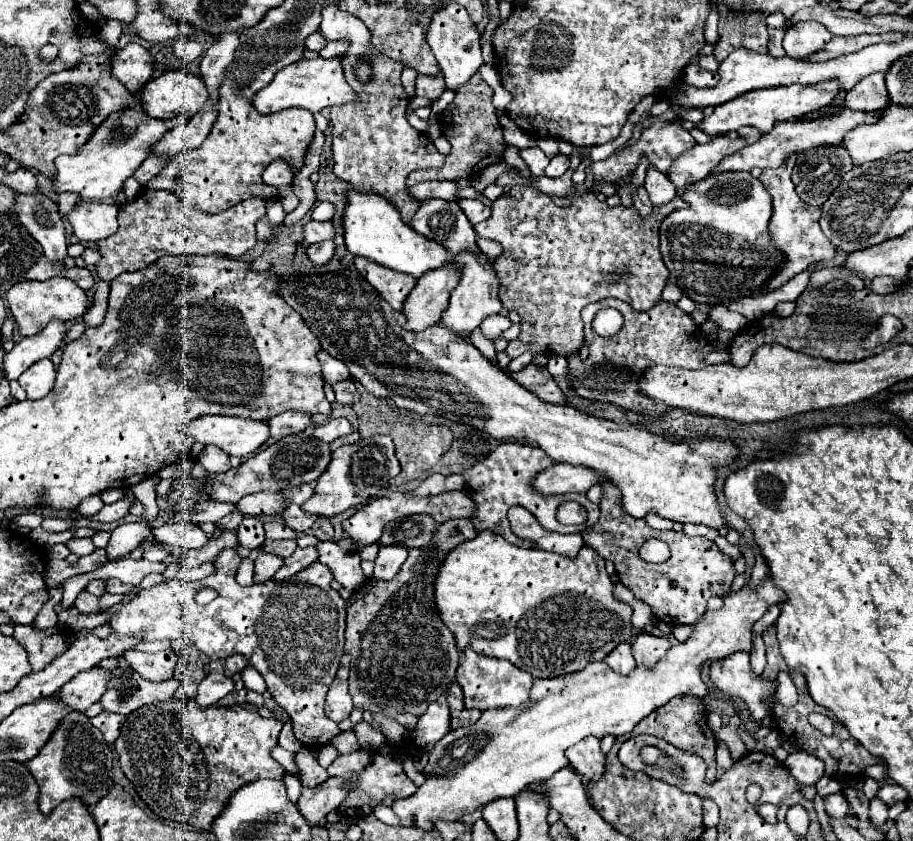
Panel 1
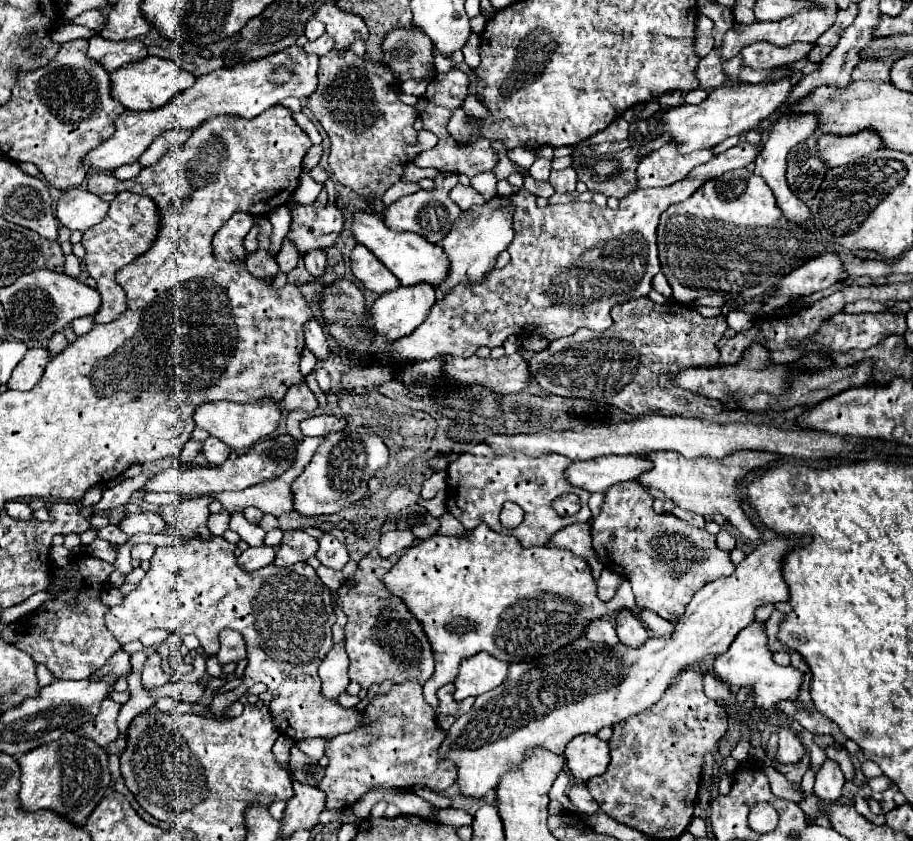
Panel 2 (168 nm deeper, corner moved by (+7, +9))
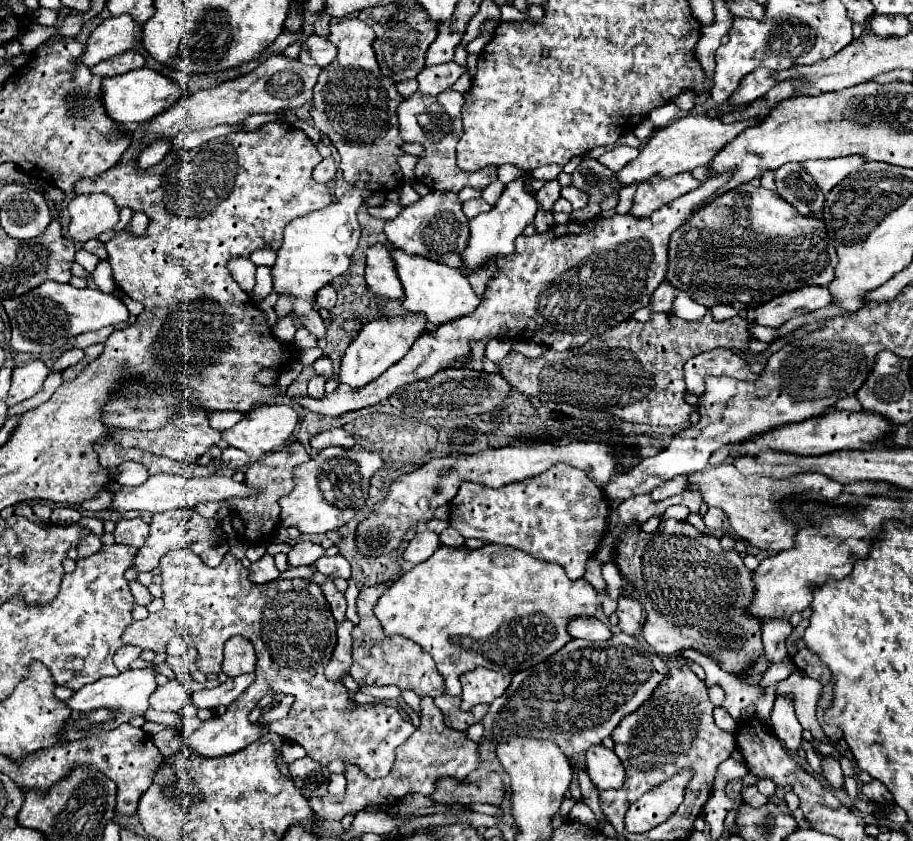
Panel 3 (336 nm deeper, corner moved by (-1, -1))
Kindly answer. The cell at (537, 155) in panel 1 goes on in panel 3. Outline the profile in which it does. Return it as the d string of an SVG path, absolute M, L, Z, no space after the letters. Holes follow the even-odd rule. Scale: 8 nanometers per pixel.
M502 165L502 167L498 167L498 179L504 183L504 185L508 185L510 181L514 181L514 179L518 179L518 177L522 177L524 173L522 171L518 171L518 167L514 167L514 165Z

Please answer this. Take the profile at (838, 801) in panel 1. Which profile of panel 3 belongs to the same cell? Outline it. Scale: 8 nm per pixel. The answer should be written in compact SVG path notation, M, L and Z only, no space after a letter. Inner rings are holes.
M822 757L822 769L824 769L824 777L828 779L828 783L834 789L842 789L844 785L844 775L840 769L840 761L834 757Z

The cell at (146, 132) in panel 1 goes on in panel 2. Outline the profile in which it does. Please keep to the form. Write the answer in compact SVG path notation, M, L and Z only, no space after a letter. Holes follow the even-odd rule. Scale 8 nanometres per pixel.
M292 45L290 49L284 49L280 53L274 53L270 57L264 57L262 61L248 61L242 65L234 65L230 69L222 67L218 71L206 73L196 77L196 83L186 89L186 93L178 93L178 97L174 97L168 105L164 105L162 109L154 109L154 111L124 111L116 121L114 121L114 135L104 139L98 147L94 147L82 161L84 167L88 169L96 169L96 171L104 171L104 173L112 173L114 169L118 169L120 165L126 163L136 163L138 157L148 149L148 145L162 135L168 129L196 129L202 121L206 121L208 117L214 115L238 115L238 117L246 117L252 119L260 113L264 113L266 109L270 109L272 105L278 105L282 99L286 97L298 97L302 101L306 101L314 91L318 89L318 57L316 55L306 55L302 47Z

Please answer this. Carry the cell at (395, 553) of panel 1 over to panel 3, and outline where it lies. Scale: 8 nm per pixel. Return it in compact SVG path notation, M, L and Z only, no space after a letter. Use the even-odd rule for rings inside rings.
M422 529L414 535L414 539L408 543L406 551L404 551L404 559L410 563L422 563L426 561L436 549L440 547L440 539L434 531L430 529Z

